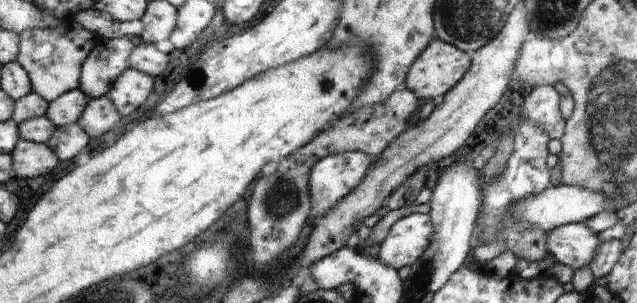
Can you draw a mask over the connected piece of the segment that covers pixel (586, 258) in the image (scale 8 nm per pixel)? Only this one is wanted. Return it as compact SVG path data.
M567 223L558 226L546 234L546 248L553 254L556 263L570 266L573 270L584 267L594 258L594 250L598 249L600 241L595 237L588 223Z

